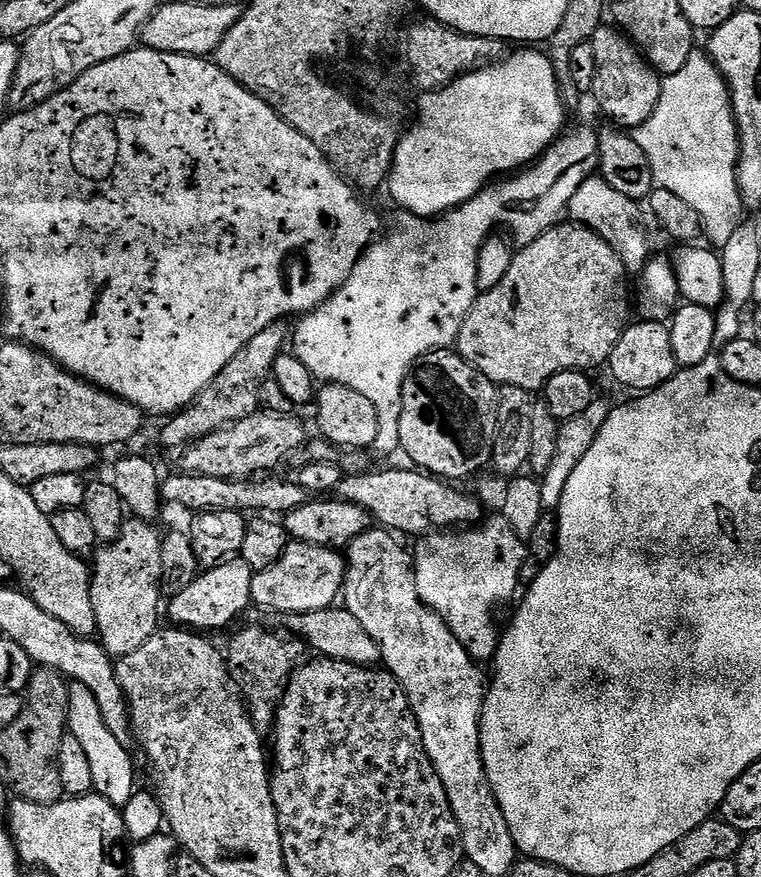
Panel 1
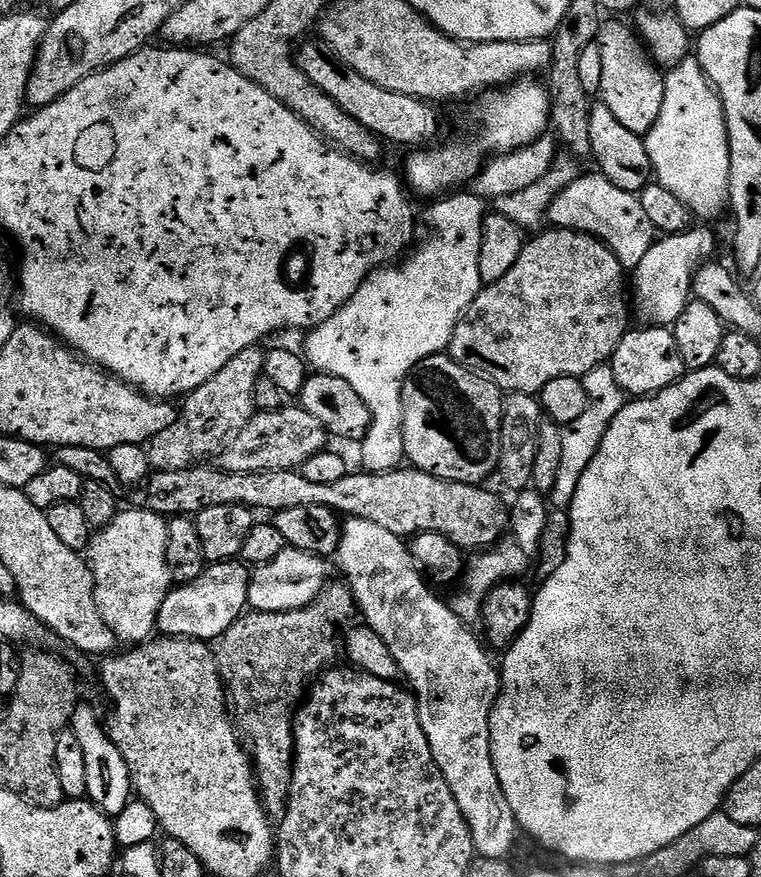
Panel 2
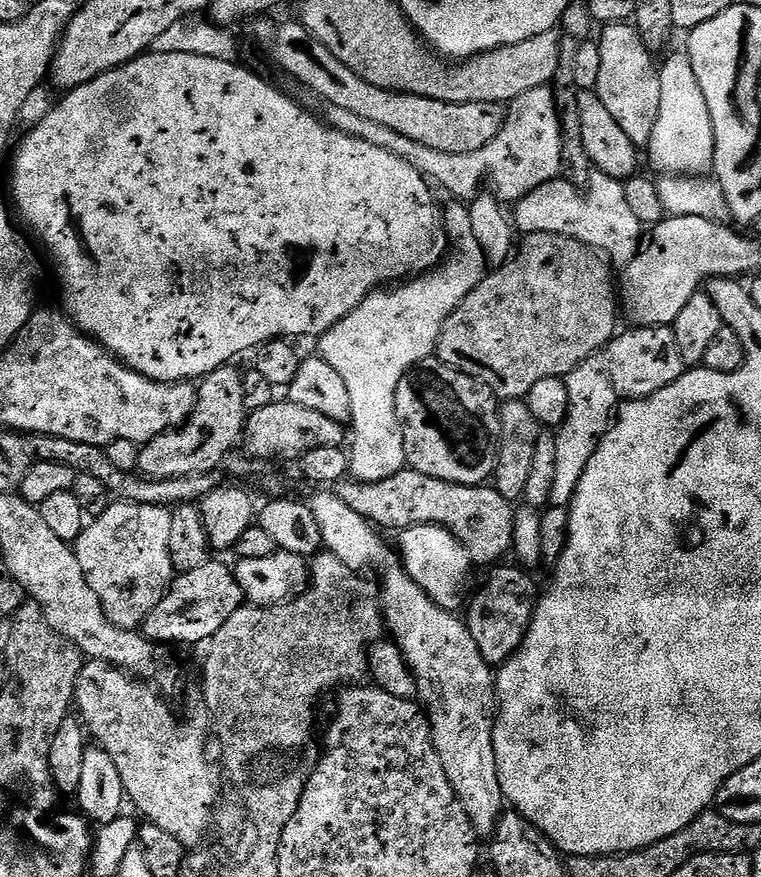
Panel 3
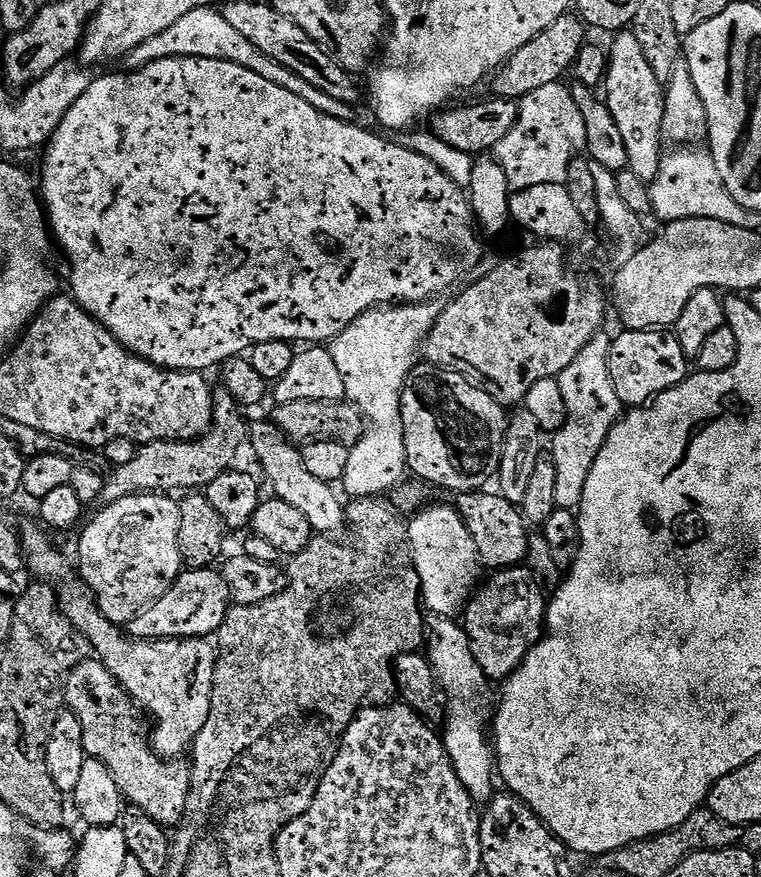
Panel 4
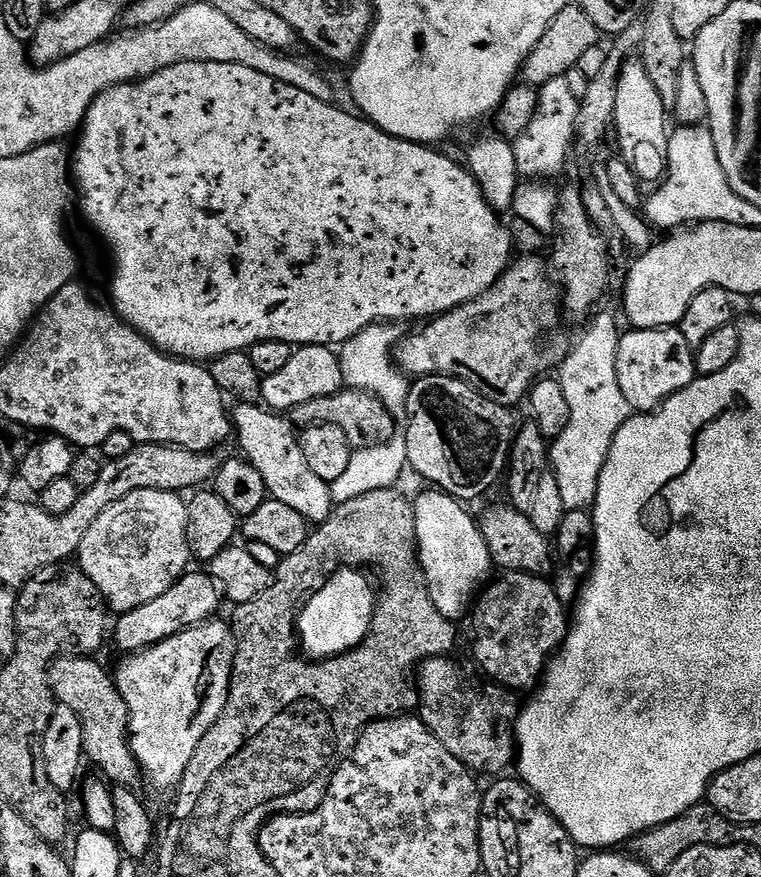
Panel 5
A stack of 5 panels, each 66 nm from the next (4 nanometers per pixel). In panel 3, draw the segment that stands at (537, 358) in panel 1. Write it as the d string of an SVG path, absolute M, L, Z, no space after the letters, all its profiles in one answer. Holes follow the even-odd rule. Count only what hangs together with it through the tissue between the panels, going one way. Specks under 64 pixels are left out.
M552 233L525 235L522 243L515 249L512 259L503 266L493 267L485 275L484 281L452 311L450 318L446 318L436 343L435 359L442 361L446 366L450 366L462 374L473 376L474 379L486 386L490 386L490 390L501 401L524 400L529 390L538 382L542 382L542 378L554 378L555 376L567 378L577 366L586 362L586 358L597 355L612 343L613 336L617 335L618 332L618 327L616 328L618 288L615 283L612 285L612 273L614 273L612 264L600 252L590 245L574 239L574 237L562 237L561 234Z

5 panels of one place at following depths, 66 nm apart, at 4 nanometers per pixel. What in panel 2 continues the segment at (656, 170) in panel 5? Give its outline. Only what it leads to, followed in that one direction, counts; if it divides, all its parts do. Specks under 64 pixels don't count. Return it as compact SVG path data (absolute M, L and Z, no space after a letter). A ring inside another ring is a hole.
M619 19L601 21L597 36L597 44L602 50L602 80L598 94L622 126L644 136L661 113L662 98L665 97L664 76L653 64L635 29L616 20Z

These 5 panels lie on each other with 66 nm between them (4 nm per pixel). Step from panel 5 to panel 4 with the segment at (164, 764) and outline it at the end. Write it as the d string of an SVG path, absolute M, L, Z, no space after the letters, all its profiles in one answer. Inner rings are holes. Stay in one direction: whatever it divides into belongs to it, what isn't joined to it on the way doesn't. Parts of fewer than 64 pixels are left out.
M43 531L40 532L23 537L27 571L32 571L37 581L55 587L60 597L61 612L88 639L95 659L110 670L112 677L128 691L130 699L136 701L150 720L152 715L156 723L150 728L152 749L165 758L183 757L196 741L202 726L206 726L206 718L210 718L218 655L215 643L208 638L136 640L128 635L121 625L104 617L96 605L96 595L88 589L88 583L80 579L73 565L71 568L67 558L43 536Z

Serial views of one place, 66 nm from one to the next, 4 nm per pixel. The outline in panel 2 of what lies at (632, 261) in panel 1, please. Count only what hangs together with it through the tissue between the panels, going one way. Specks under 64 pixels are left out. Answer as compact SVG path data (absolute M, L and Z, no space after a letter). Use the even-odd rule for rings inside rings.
M599 172L582 174L570 186L562 189L546 211L553 226L574 229L602 241L626 270L635 269L656 241L656 231L639 197L614 186Z

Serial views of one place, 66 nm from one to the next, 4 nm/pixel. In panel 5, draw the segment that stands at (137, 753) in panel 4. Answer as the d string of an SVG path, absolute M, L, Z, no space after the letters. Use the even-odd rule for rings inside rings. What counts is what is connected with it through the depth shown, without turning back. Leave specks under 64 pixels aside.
M74 656L71 658L58 658L48 667L48 681L52 687L52 693L63 707L74 710L82 722L82 734L84 735L84 755L100 767L99 775L105 781L113 785L130 788L139 785L142 780L140 763L134 758L132 747L128 744L128 707L122 698L122 694L116 689L116 681L96 658Z

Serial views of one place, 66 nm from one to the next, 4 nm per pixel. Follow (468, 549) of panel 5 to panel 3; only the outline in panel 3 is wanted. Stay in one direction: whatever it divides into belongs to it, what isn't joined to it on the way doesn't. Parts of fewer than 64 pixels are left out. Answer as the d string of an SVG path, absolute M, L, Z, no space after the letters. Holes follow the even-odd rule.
M427 524L399 531L396 550L405 570L440 609L459 611L467 601L466 588L472 563L465 547L444 527ZM461 606L461 608L459 608Z

